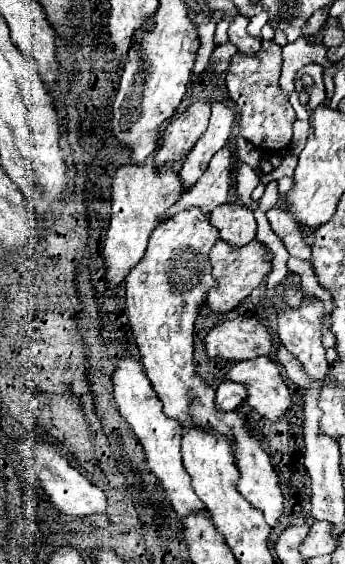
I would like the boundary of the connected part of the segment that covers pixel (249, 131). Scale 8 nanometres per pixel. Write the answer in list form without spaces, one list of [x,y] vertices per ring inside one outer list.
[[[264,40],[262,48],[254,56],[236,54],[226,72],[226,90],[240,108],[240,136],[252,142],[258,150],[264,150],[268,154],[278,154],[280,150],[290,148],[292,124],[296,120],[288,96],[284,96],[278,86],[278,76],[280,46],[274,40]]]

